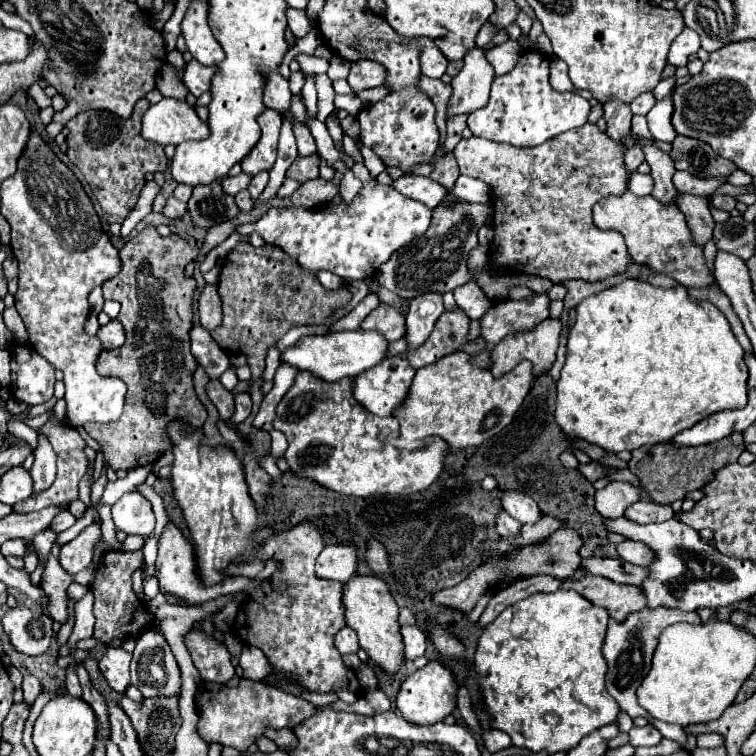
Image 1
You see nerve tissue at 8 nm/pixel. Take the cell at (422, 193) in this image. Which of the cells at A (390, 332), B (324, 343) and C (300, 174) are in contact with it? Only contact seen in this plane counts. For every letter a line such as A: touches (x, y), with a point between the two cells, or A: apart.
A: apart
B: apart
C: apart

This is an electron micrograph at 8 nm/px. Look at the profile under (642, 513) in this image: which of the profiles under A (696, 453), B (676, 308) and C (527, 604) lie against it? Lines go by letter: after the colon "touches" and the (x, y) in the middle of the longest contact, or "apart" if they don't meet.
A: touches (661, 503)
B: apart
C: apart

